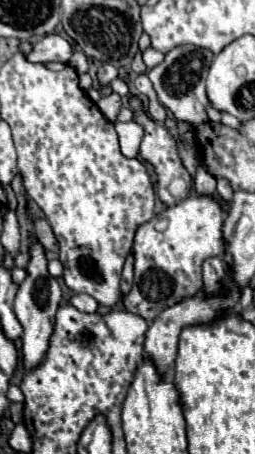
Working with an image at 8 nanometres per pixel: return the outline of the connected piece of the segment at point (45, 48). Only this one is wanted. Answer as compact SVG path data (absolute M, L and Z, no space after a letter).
M45 35L43 39L39 39L33 45L33 51L27 55L29 61L35 63L47 63L47 61L61 61L67 63L73 55L73 47L67 39L63 39L61 35Z

